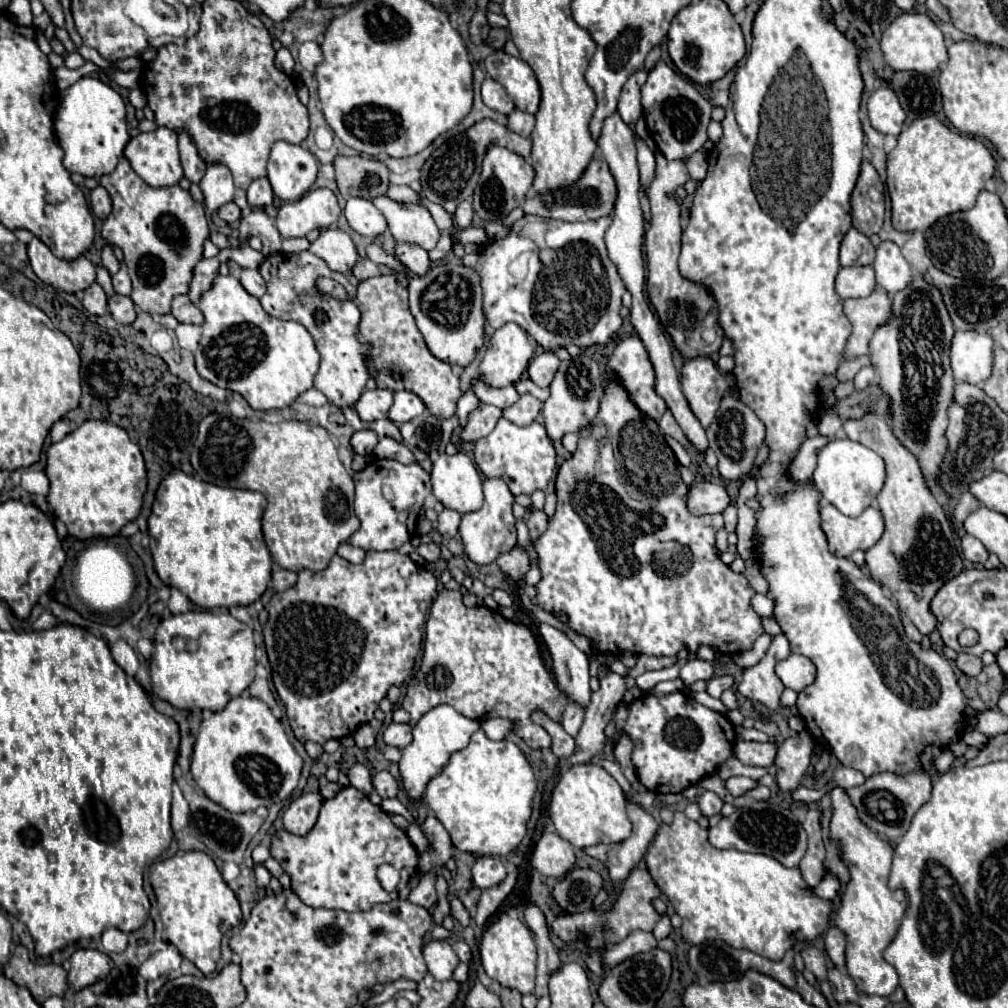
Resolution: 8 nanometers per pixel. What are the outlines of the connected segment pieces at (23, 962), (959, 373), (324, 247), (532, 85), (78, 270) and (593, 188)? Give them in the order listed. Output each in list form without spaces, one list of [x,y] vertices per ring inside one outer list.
[[[17,944],[11,960],[3,972],[19,986],[27,986],[37,1004],[43,1004],[49,996],[63,996],[67,992],[67,972],[59,964],[33,964],[27,956],[27,948]]]
[[[955,332],[951,368],[957,382],[981,384],[993,372],[993,338],[979,332]]]
[[[339,228],[321,230],[319,238],[309,246],[309,252],[323,258],[335,272],[349,272],[357,260],[357,250],[347,232]]]
[[[497,50],[487,56],[483,64],[487,68],[487,74],[505,86],[507,94],[519,110],[529,114],[537,112],[541,102],[541,88],[537,84],[535,72],[527,62],[513,58],[503,50]]]
[[[33,238],[27,244],[27,254],[33,272],[45,284],[51,284],[57,290],[77,292],[89,288],[95,282],[95,266],[85,256],[73,262],[59,260],[39,238]]]
[[[593,156],[587,170],[577,182],[565,188],[557,188],[553,192],[545,192],[545,194],[529,192],[521,208],[525,214],[575,222],[575,220],[593,220],[593,218],[609,216],[613,212],[613,204],[615,204],[615,180],[607,168],[607,162],[601,156]]]

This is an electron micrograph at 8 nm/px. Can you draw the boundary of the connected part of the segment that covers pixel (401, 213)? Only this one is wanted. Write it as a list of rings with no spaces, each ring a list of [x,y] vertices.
[[[387,196],[373,198],[373,204],[387,218],[389,230],[397,242],[419,244],[423,250],[433,250],[439,240],[439,228],[435,226],[427,208],[417,204],[399,204]]]

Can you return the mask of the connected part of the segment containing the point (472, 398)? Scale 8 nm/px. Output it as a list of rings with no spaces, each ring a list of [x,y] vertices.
[[[469,386],[467,392],[463,392],[461,398],[459,398],[459,402],[457,402],[457,416],[459,416],[461,426],[463,426],[463,420],[467,420],[467,414],[473,412],[477,406],[479,406],[479,398],[475,396],[473,386]]]

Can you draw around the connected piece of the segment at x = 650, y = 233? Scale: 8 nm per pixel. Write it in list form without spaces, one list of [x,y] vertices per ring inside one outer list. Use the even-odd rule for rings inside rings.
[[[657,154],[657,178],[649,188],[651,200],[651,224],[645,234],[645,254],[647,254],[647,294],[651,304],[655,306],[663,328],[669,332],[675,348],[685,360],[693,360],[695,356],[711,356],[719,350],[723,332],[717,324],[715,300],[701,284],[693,284],[683,280],[677,270],[679,258],[679,242],[681,242],[681,224],[679,224],[679,204],[673,198],[677,186],[689,180],[687,166],[683,162],[669,162],[663,154]]]

